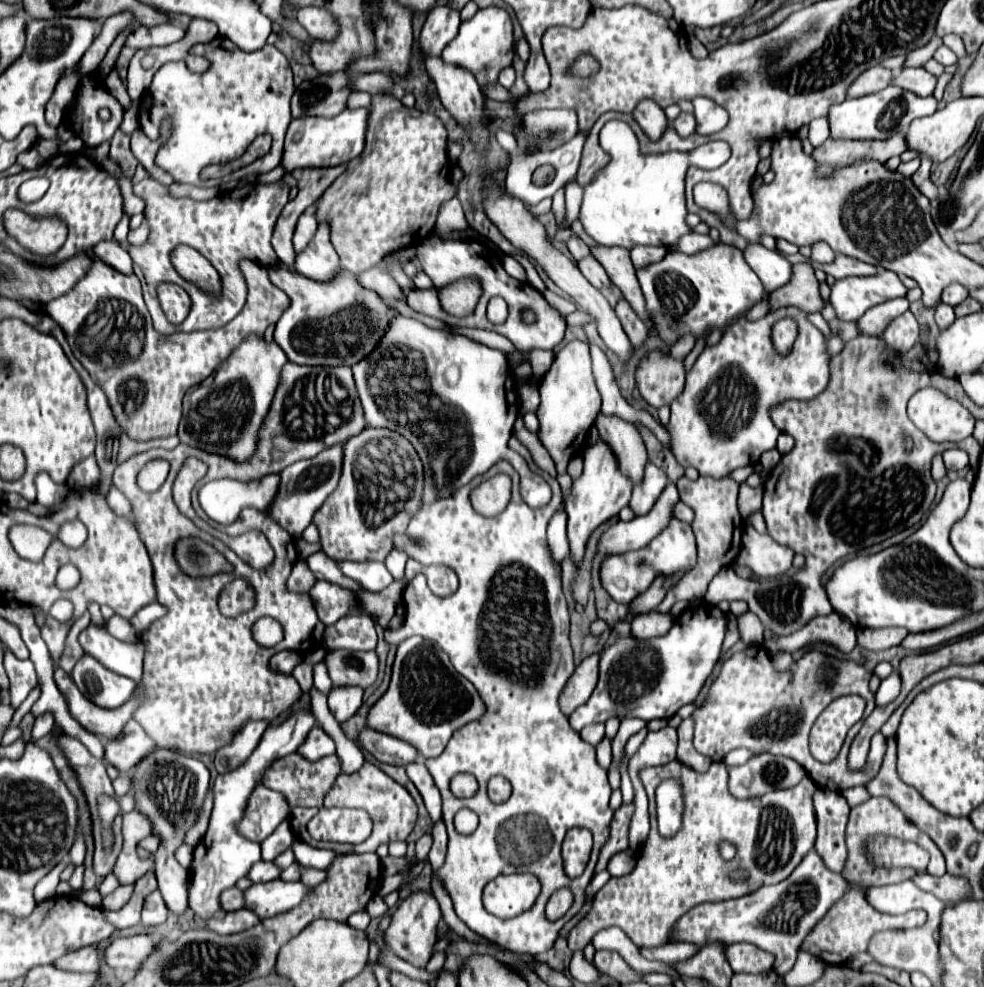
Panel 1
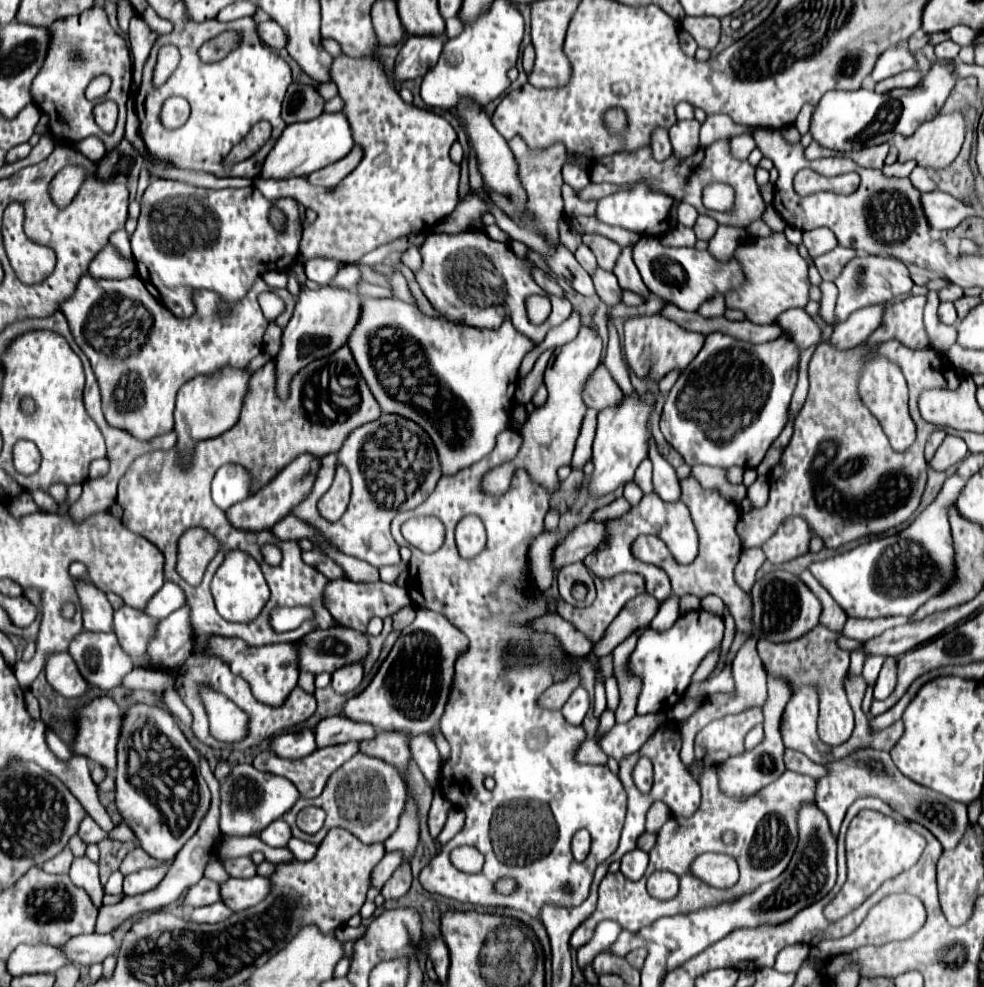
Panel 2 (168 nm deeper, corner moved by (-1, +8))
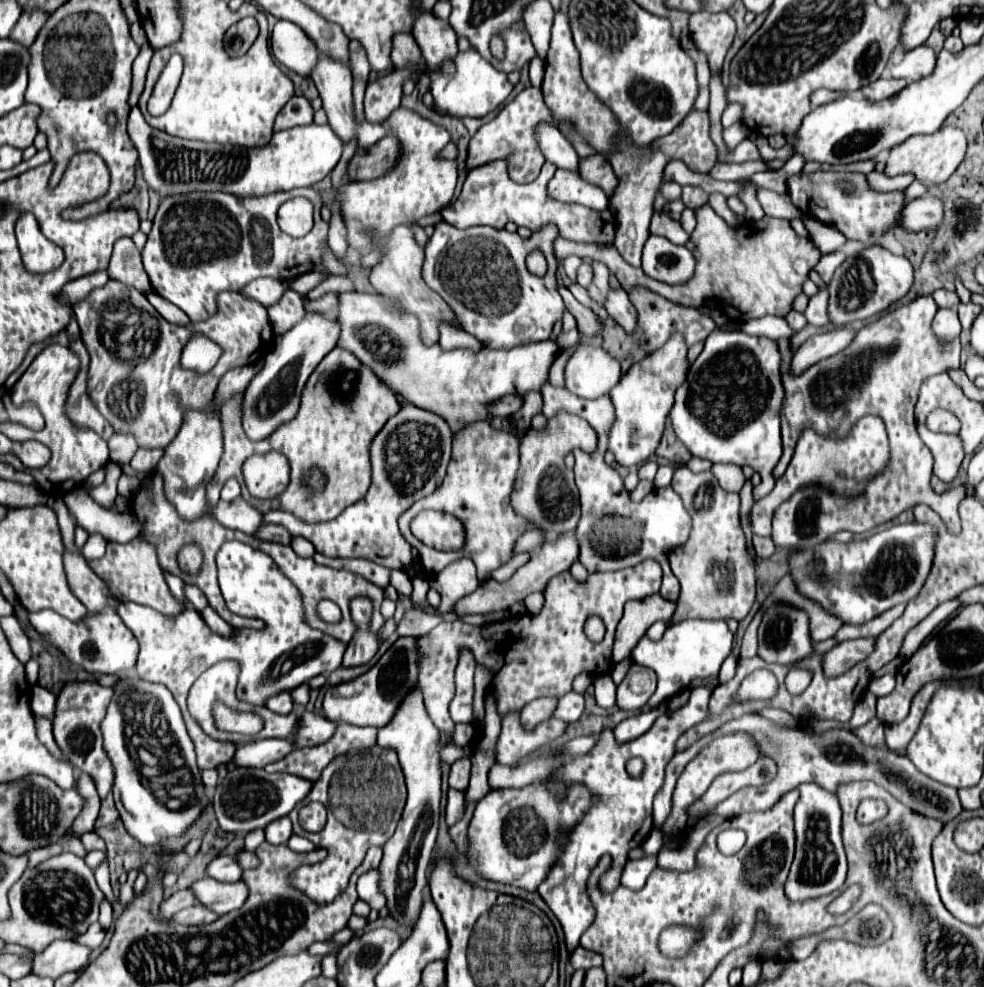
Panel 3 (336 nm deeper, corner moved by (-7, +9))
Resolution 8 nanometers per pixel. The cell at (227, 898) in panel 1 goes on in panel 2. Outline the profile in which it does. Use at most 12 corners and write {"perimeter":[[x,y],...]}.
{"perimeter":[[200,879],[184,897],[184,907],[220,901],[220,885]]}

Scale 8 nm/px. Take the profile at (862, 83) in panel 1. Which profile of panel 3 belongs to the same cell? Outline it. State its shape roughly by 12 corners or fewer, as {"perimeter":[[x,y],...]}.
{"perimeter":[[908,50],[890,68],[892,78],[914,82],[932,74],[934,50]]}

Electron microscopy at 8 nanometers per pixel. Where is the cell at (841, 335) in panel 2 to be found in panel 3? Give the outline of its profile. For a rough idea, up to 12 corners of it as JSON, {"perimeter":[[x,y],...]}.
{"perimeter":[[854,328],[812,336],[794,352],[792,370],[800,374],[850,346]]}

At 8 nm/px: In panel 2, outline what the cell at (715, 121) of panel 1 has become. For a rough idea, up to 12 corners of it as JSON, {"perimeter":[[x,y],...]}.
{"perimeter":[[708,115],[700,143],[732,139],[748,127],[738,127],[728,115]]}

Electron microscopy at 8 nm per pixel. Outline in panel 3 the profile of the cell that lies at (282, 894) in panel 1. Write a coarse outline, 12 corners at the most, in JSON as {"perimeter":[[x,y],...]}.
{"perimeter":[[194,882],[200,904],[220,916],[238,910],[250,894],[246,882]]}

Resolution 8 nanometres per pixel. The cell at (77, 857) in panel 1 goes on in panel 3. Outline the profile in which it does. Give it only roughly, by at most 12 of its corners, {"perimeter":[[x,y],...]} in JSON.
{"perimeter":[[34,684],[30,706],[36,716],[52,720],[56,696]]}

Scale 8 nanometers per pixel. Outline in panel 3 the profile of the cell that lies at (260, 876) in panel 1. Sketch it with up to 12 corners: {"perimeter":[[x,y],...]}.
{"perimeter":[[224,854],[210,862],[206,874],[222,882],[242,880],[236,856]]}

